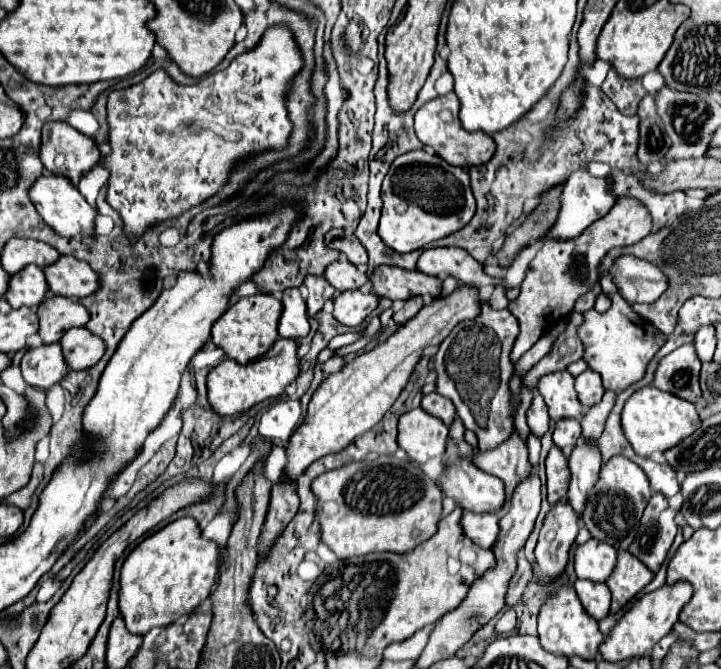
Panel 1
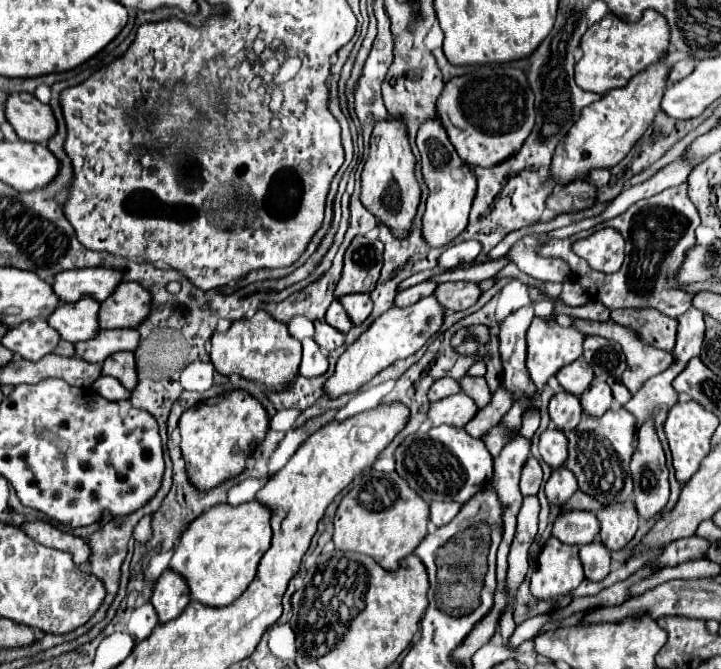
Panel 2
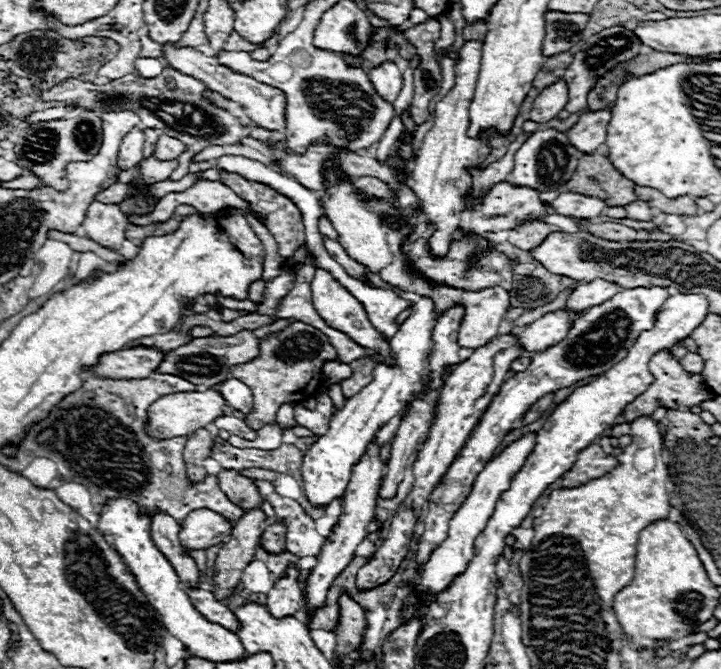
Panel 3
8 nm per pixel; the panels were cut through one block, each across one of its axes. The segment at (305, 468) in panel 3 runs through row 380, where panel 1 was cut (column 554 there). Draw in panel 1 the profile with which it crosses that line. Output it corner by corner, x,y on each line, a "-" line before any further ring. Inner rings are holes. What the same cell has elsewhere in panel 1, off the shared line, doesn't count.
568,370
544,374
538,380
538,392
544,398
552,420
576,418
578,414
582,414
582,406
574,388
574,376

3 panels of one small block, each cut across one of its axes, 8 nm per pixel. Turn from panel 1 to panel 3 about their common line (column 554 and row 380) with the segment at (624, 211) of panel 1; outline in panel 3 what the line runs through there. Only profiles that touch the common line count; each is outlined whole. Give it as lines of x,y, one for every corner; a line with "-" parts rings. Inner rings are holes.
294,322
288,328
280,330
280,334
276,332
262,338
258,342
258,350
260,354
254,360
242,366
230,368
232,376
246,382
246,386
250,386
254,394
254,406
244,418
244,422
254,430
260,430
262,426
272,424
282,404
304,402
306,398
314,396
318,388
322,386
322,364
326,360
338,358
328,338
320,330
304,322

